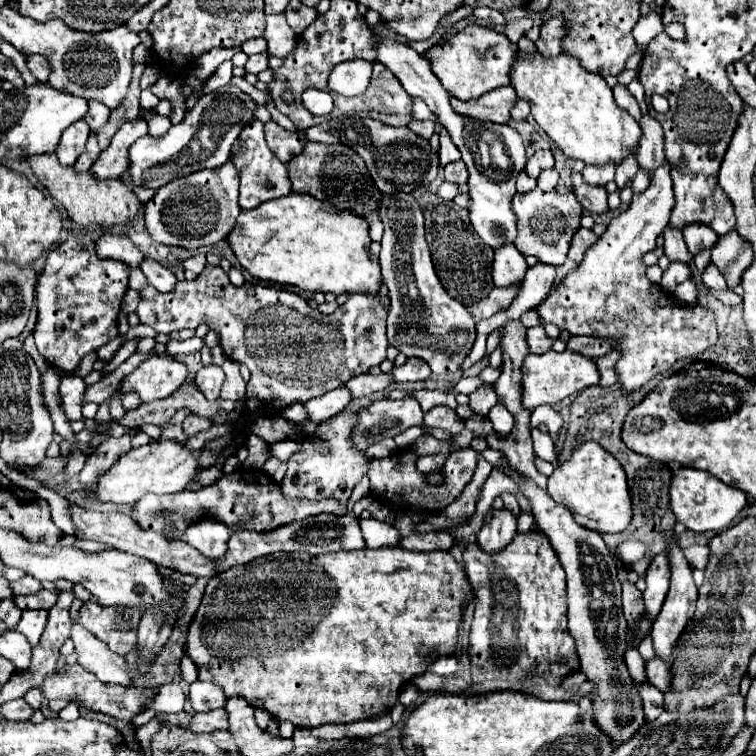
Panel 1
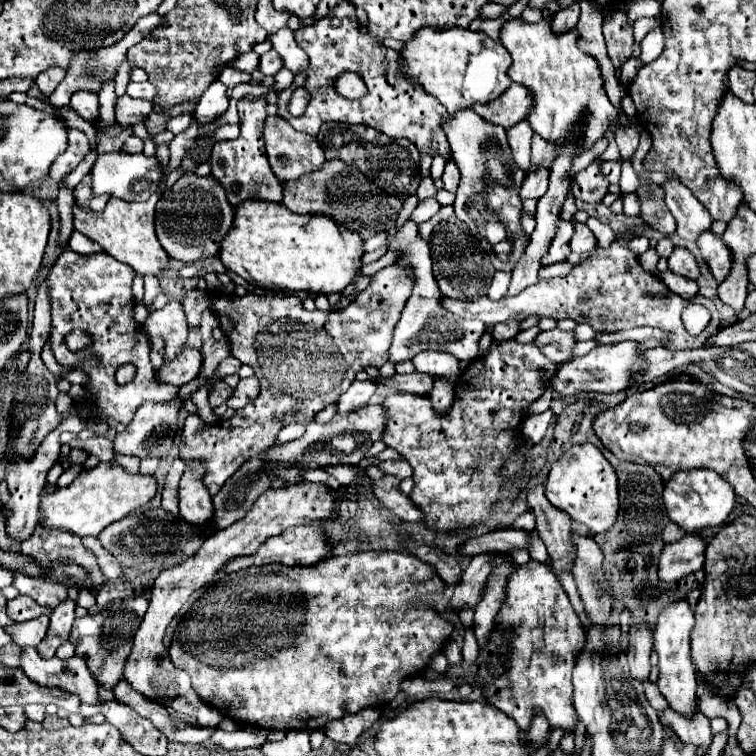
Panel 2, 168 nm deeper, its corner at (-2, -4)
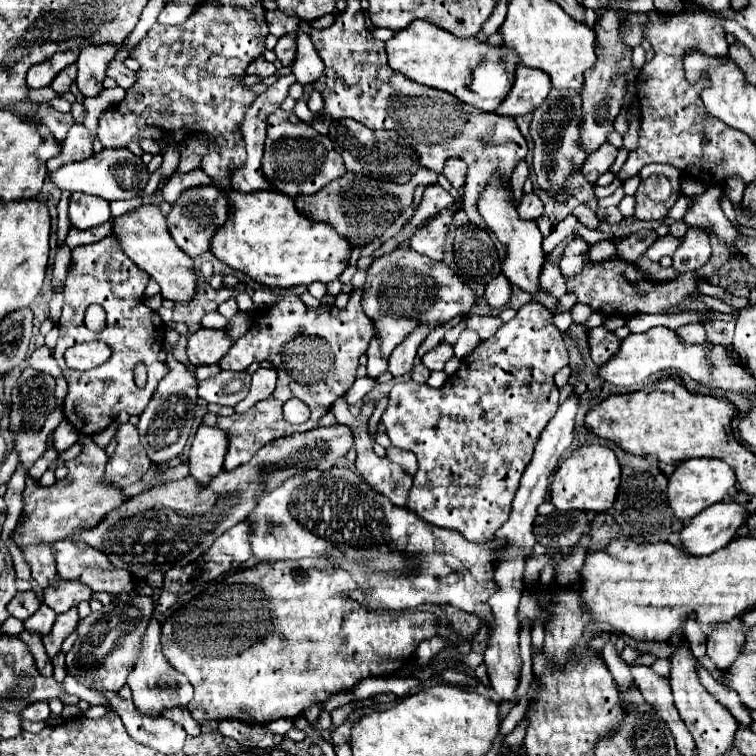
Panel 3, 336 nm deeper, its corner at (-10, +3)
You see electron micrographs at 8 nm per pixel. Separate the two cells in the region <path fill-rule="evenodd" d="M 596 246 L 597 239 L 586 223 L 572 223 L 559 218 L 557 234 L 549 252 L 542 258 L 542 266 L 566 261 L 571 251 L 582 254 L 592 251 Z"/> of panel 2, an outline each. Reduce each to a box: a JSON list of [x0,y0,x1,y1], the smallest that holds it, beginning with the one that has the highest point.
[[542,218,574,266],[570,223,597,253]]

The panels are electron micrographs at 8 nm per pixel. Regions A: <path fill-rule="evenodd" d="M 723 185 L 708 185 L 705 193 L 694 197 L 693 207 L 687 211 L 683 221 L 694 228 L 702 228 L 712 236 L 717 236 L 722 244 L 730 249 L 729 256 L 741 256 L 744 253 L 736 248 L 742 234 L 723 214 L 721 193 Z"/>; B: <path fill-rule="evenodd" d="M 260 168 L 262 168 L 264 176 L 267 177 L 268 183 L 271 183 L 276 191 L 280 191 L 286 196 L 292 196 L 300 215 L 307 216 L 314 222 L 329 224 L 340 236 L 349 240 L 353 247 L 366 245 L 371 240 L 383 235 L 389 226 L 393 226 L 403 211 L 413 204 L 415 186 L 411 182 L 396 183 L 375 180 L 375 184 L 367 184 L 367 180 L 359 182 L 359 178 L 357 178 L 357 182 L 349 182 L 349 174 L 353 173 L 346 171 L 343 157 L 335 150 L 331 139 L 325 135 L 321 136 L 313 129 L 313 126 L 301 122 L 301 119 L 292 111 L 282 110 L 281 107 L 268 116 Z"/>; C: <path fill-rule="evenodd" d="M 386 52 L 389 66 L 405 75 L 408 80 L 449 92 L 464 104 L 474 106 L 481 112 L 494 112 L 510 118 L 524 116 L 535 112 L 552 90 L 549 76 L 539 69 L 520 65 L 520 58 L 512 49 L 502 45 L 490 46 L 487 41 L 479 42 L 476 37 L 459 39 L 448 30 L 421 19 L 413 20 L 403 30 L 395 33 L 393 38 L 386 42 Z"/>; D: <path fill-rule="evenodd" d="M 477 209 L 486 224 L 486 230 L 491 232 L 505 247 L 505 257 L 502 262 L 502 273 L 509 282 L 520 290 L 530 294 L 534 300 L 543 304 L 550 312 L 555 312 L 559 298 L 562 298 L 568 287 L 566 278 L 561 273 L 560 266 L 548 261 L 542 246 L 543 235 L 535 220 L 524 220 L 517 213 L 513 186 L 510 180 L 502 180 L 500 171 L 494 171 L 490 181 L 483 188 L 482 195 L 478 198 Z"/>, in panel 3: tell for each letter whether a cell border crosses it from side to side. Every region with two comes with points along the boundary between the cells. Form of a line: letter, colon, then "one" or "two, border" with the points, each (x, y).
A: one
B: two, border (346, 173), (332, 179), (312, 193), (297, 194), (292, 197)
C: two, border (519, 64), (515, 69), (515, 80), (494, 110), (495, 112)
D: two, border (546, 259), (538, 277), (539, 284), (544, 292), (552, 294), (557, 299)

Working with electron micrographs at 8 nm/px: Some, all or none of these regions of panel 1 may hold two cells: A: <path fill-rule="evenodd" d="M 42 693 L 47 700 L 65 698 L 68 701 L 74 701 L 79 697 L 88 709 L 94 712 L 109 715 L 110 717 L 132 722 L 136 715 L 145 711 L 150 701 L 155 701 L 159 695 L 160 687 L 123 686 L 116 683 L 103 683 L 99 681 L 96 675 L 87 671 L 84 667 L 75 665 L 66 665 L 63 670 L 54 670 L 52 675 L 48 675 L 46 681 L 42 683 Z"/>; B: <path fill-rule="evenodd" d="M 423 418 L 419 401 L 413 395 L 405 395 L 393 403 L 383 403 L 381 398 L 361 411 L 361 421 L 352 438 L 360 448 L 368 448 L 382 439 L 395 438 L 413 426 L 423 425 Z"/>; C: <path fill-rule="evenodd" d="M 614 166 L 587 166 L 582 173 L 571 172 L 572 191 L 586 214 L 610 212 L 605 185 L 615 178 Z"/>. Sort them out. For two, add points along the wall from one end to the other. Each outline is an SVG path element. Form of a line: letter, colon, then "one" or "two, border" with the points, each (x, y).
A: one
B: one
C: two, border (582, 173), (581, 176), (586, 183), (604, 186)

